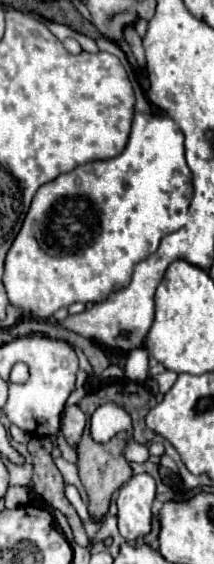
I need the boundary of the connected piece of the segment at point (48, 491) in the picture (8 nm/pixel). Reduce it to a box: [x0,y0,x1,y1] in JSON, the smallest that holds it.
[28,439,88,547]

